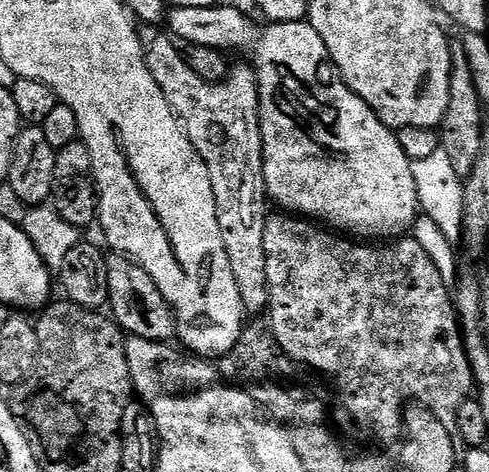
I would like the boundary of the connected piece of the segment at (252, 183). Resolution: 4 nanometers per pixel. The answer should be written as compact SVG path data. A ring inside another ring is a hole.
M156 26L139 29L146 66L150 74L154 74L154 82L158 82L162 94L166 94L166 102L170 102L179 116L194 150L198 150L202 162L206 162L206 170L210 170L218 226L222 230L226 258L230 258L230 270L234 270L234 282L238 282L244 311L263 313L268 307L264 224L270 215L270 204L264 181L264 143L256 70L251 66L233 67L221 84L206 82L190 70L185 53L176 49L177 41L171 35L163 36L160 31Z

